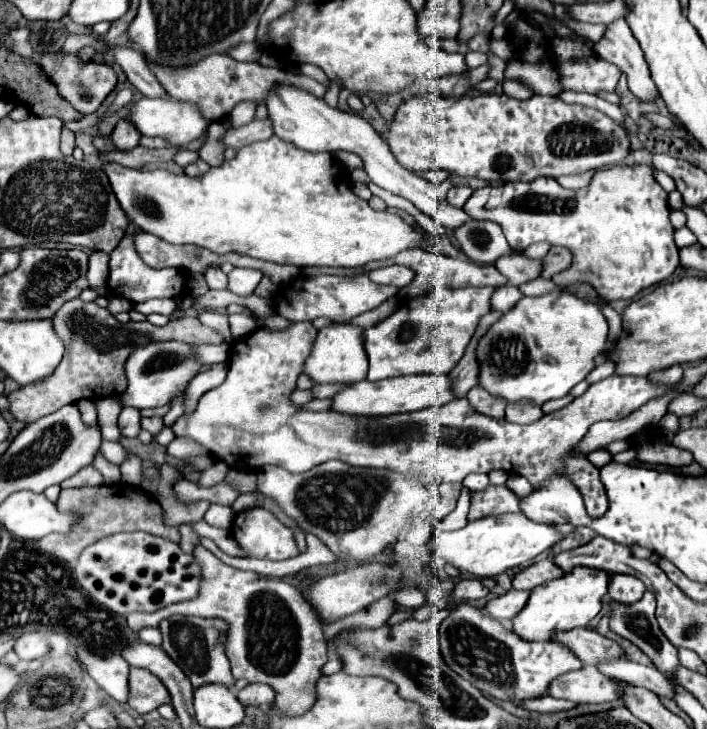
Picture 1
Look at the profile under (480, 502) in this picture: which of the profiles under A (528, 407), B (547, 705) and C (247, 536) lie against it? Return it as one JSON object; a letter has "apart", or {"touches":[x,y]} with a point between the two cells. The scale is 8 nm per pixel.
{"A":"apart","B":"apart","C":"apart"}

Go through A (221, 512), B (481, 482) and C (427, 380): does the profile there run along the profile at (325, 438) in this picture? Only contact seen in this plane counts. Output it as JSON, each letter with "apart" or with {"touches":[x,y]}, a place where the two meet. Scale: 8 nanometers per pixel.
{"A":"apart","B":{"touches":[472,474]},"C":{"touches":[374,415]}}

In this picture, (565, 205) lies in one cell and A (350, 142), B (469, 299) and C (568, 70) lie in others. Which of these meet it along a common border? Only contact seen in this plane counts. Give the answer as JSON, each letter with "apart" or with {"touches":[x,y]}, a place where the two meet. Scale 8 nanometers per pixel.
{"A":{"touches":[468,213]},"B":"apart","C":"apart"}

